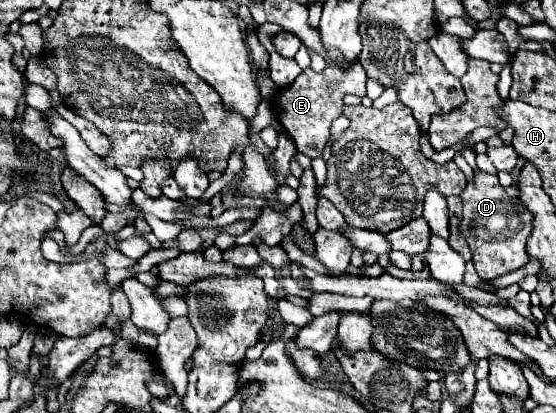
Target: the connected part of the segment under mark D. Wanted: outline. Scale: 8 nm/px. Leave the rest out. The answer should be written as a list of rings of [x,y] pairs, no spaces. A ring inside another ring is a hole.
[[[478,172],[472,182],[460,194],[464,204],[464,214],[460,220],[460,236],[466,238],[472,250],[472,262],[482,280],[490,280],[502,274],[508,274],[524,264],[528,264],[526,238],[532,230],[532,214],[518,206],[518,200],[508,196],[500,186],[496,176]]]

